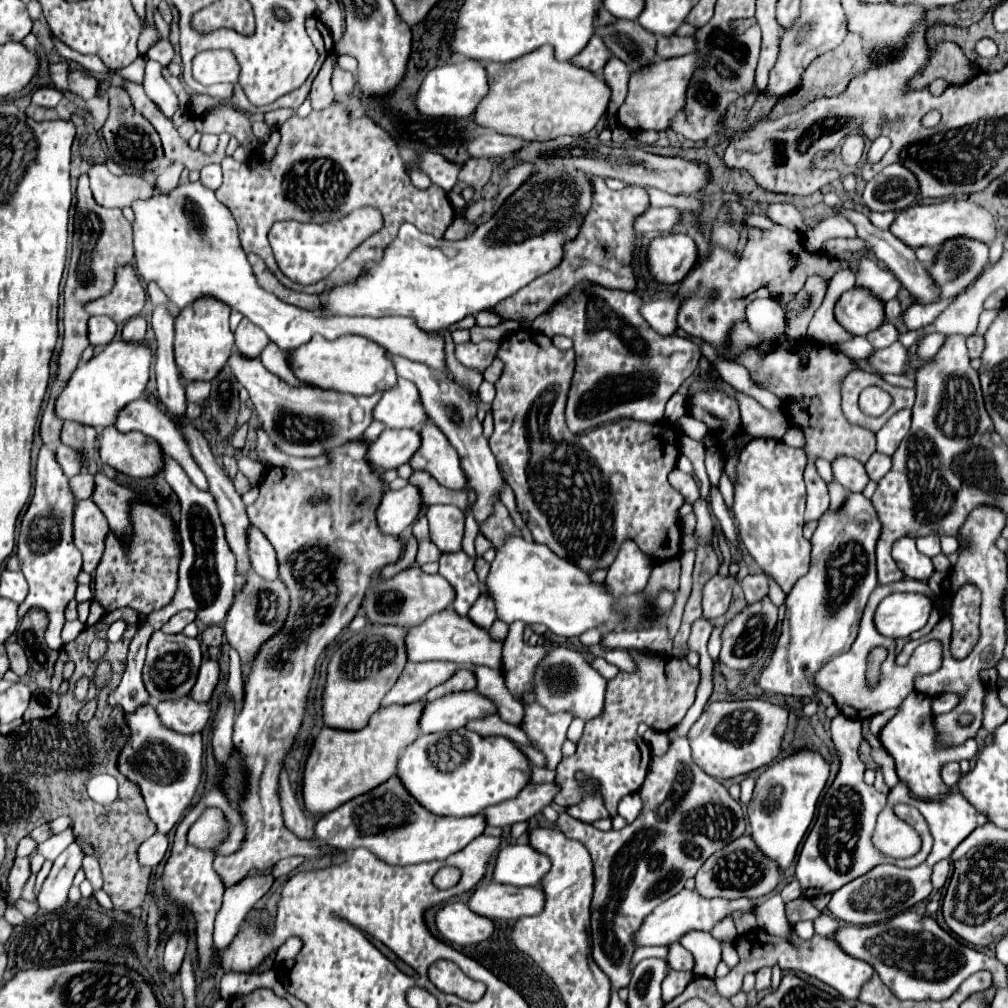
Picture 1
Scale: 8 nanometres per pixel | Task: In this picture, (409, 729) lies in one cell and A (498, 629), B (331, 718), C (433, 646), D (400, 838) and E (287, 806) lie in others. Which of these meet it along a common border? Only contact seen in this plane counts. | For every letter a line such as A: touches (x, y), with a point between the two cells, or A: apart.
A: apart
B: touches (352, 730)
C: apart
D: touches (355, 797)
E: touches (306, 811)

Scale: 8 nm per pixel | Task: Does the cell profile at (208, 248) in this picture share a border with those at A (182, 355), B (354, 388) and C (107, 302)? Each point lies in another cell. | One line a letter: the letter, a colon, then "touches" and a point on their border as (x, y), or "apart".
A: touches (208, 299)
B: touches (337, 338)
C: touches (138, 275)

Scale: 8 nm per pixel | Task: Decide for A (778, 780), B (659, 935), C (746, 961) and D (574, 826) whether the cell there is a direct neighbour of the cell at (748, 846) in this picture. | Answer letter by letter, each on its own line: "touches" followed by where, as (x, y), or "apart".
A: touches (763, 852)
B: touches (722, 897)
C: apart
D: touches (718, 850)

